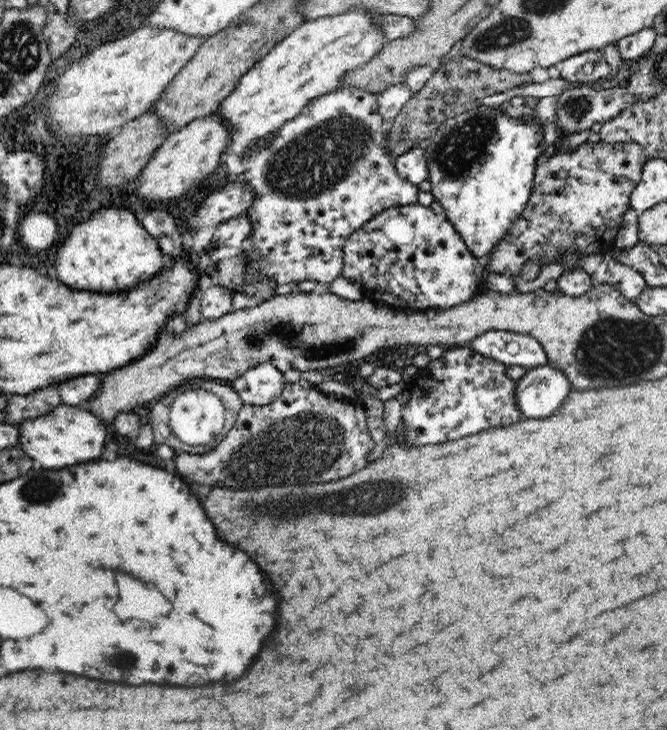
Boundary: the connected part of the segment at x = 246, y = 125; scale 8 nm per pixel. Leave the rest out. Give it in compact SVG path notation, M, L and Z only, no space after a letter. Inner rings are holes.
M358 9L355 11L346 11L345 13L334 16L306 20L298 28L295 28L294 32L286 35L286 38L283 38L280 42L278 42L278 44L274 46L274 49L269 54L266 54L265 58L262 58L253 68L250 68L250 71L246 72L246 74L240 78L240 81L237 83L234 91L220 102L218 110L214 112L214 116L221 119L221 122L223 122L228 129L228 133L230 133L230 142L228 142L226 150L220 154L218 166L222 166L224 163L229 163L231 160L239 161L241 158L240 155L244 154L245 150L248 149L250 145L254 144L255 141L262 137L268 137L270 134L280 129L286 122L289 122L292 118L298 117L298 114L302 113L302 108L305 108L306 104L308 104L310 100L314 100L314 98L318 98L324 94L343 89L343 79L345 78L345 74L366 65L366 62L369 62L374 55L379 54L382 46L384 46L384 44L388 41L386 37L382 37L382 33L378 31L378 27L374 27L374 25L372 25L372 18L374 15L380 14L372 14L368 13L368 11Z

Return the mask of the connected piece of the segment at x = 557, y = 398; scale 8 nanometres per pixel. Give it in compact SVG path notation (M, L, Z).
M552 364L528 367L516 380L516 407L523 419L552 416L574 390L566 373Z

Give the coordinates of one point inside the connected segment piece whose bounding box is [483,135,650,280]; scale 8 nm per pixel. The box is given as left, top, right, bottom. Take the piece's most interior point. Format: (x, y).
(576, 207)

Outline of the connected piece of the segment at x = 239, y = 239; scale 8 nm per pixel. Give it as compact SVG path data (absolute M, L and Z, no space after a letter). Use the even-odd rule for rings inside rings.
M237 217L236 219L230 219L229 221L223 222L220 226L214 229L211 239L209 242L203 244L203 253L212 256L214 262L224 260L233 257L242 257L242 252L250 248L250 223L246 217Z

